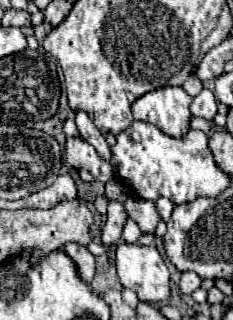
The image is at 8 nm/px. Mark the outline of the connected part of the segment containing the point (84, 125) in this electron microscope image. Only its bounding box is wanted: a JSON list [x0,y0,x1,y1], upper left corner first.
[76,111,112,161]

